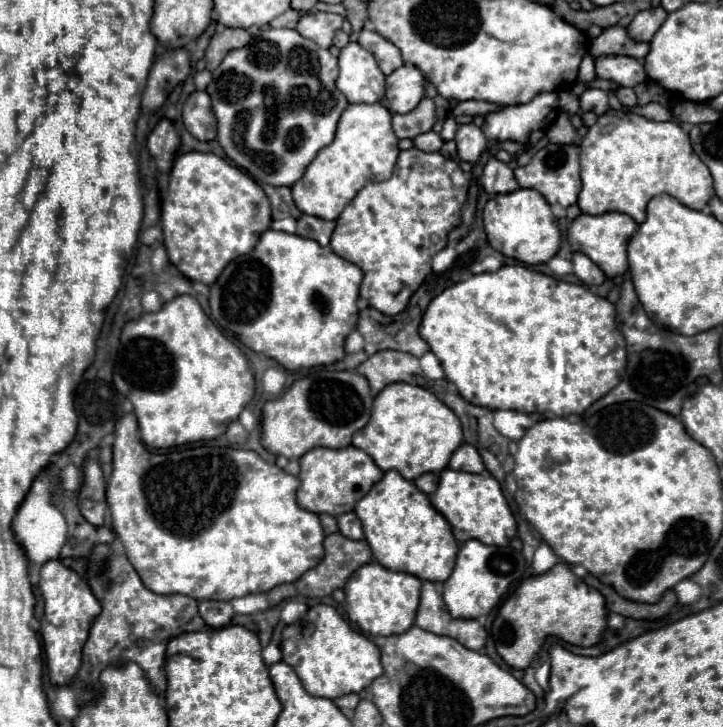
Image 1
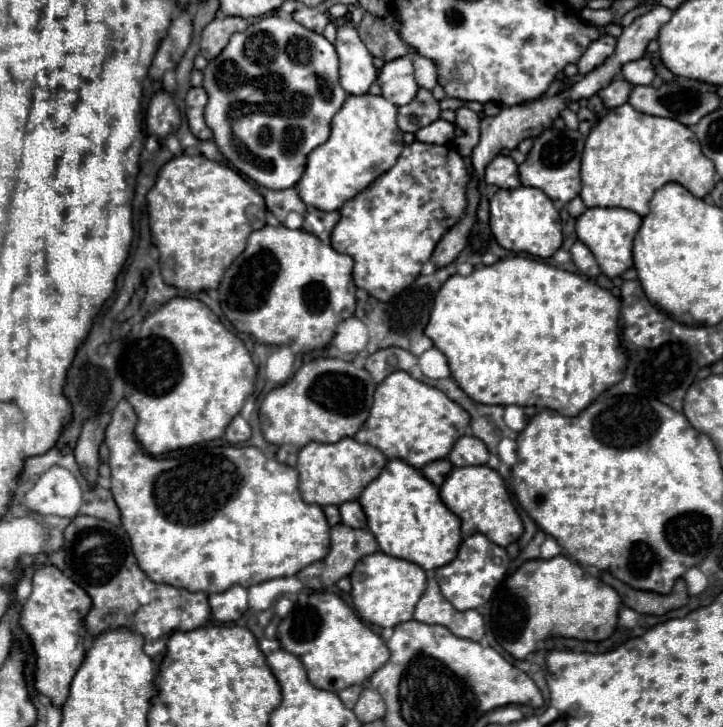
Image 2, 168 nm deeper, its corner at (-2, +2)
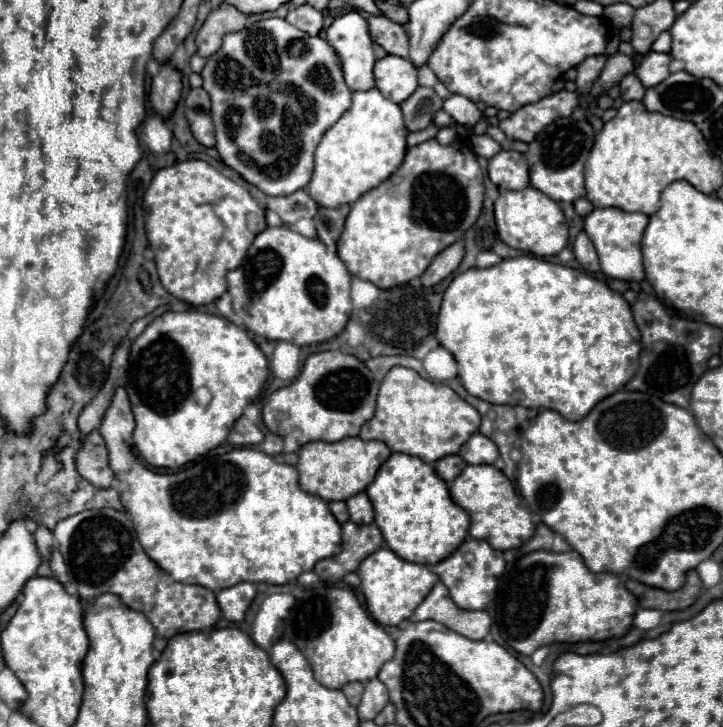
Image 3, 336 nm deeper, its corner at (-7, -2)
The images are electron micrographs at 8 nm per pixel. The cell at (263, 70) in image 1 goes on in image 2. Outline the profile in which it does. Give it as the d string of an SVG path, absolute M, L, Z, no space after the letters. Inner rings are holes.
M264 16L260 22L250 24L246 32L234 34L224 52L204 68L204 90L208 92L206 124L212 128L220 152L244 176L274 190L290 188L300 180L306 156L328 140L332 118L348 96L338 82L334 46L322 34L310 32L282 16Z

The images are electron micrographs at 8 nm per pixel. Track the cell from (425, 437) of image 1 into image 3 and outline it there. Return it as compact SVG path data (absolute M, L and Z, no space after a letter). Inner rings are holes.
M395 366L381 382L375 416L361 426L359 438L383 440L393 452L407 452L433 464L443 456L457 454L479 426L481 414L449 386L425 380L415 370Z

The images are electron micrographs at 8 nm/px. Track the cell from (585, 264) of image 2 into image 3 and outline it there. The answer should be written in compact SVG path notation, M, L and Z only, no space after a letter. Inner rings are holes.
M581 230L573 242L573 254L577 258L577 262L591 274L599 272L599 258L597 258L597 252L595 252L595 246L593 242L589 240L589 236Z

